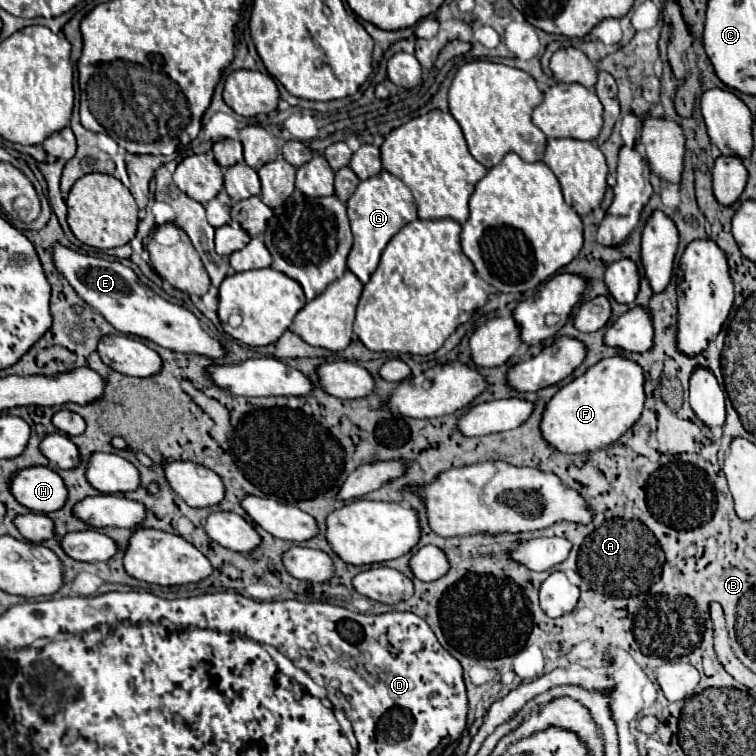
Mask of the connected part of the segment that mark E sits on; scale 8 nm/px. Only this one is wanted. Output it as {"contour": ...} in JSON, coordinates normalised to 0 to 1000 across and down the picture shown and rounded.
{"contour":[[[79,323],[71,325],[71,349],[77,354],[79,362],[87,365],[87,370],[95,376],[95,381],[103,386],[103,392],[116,399],[124,410],[130,410],[156,439],[161,442],[175,442],[175,444],[185,444],[185,447],[193,447],[214,460],[222,460],[222,463],[230,463],[230,466],[246,466],[246,468],[265,468],[265,471],[272,471],[278,476],[288,476],[288,474],[296,474],[299,471],[299,460],[294,458],[294,452],[283,444],[278,444],[267,431],[265,431],[265,423],[246,407],[235,405],[235,402],[225,402],[222,397],[212,394],[209,389],[204,389],[193,376],[188,376],[180,365],[180,360],[159,347],[146,347],[146,344],[138,344],[138,341],[127,341],[127,339],[114,339],[114,336],[103,336],[93,328],[85,328]]]}

